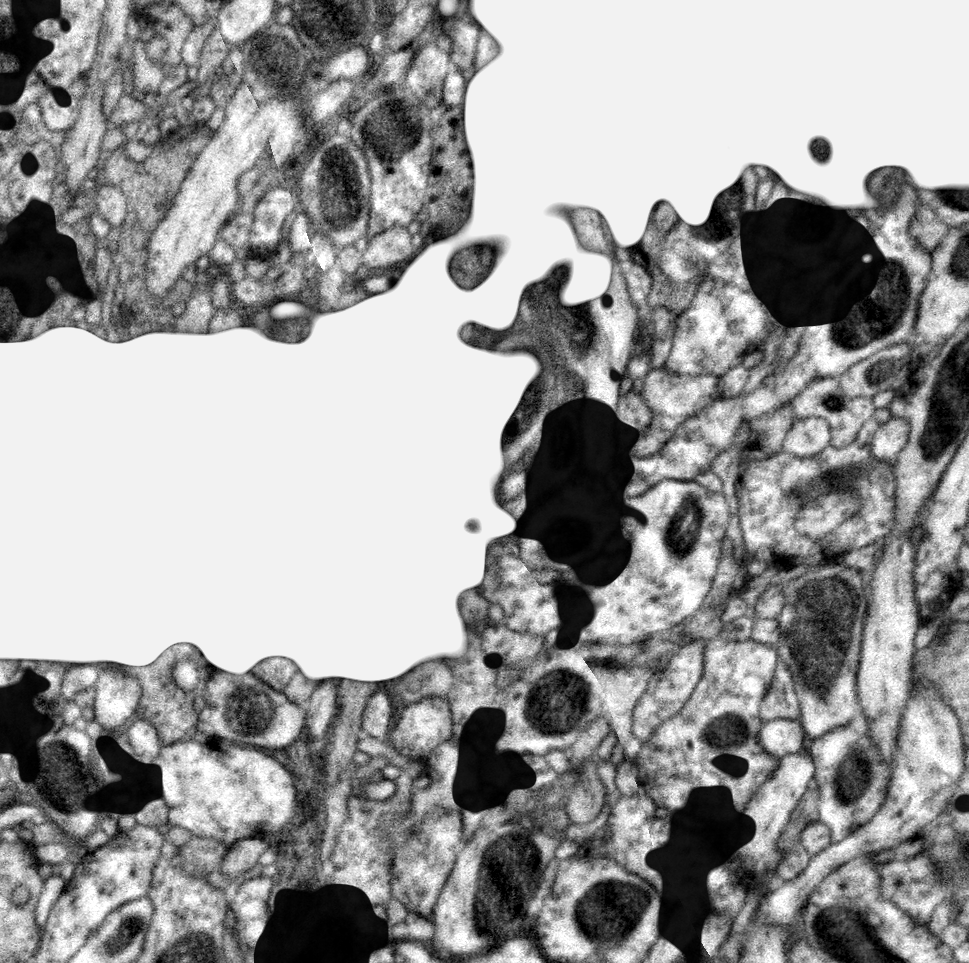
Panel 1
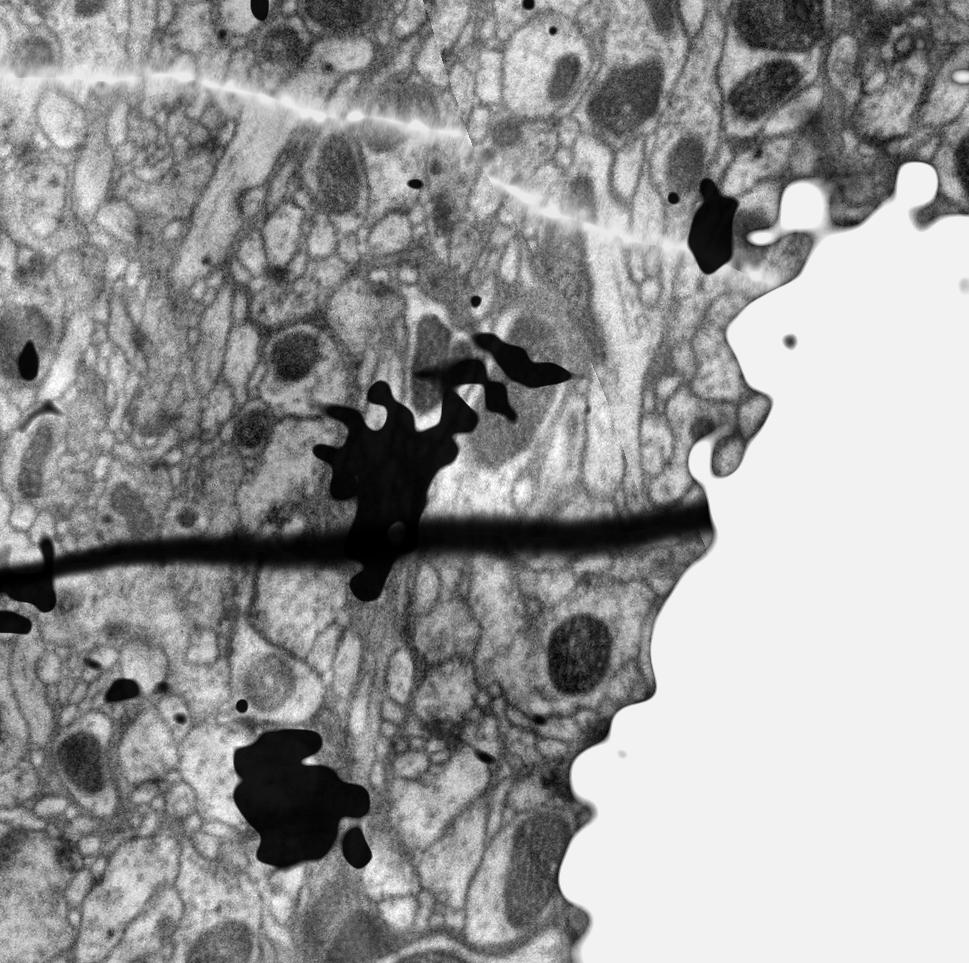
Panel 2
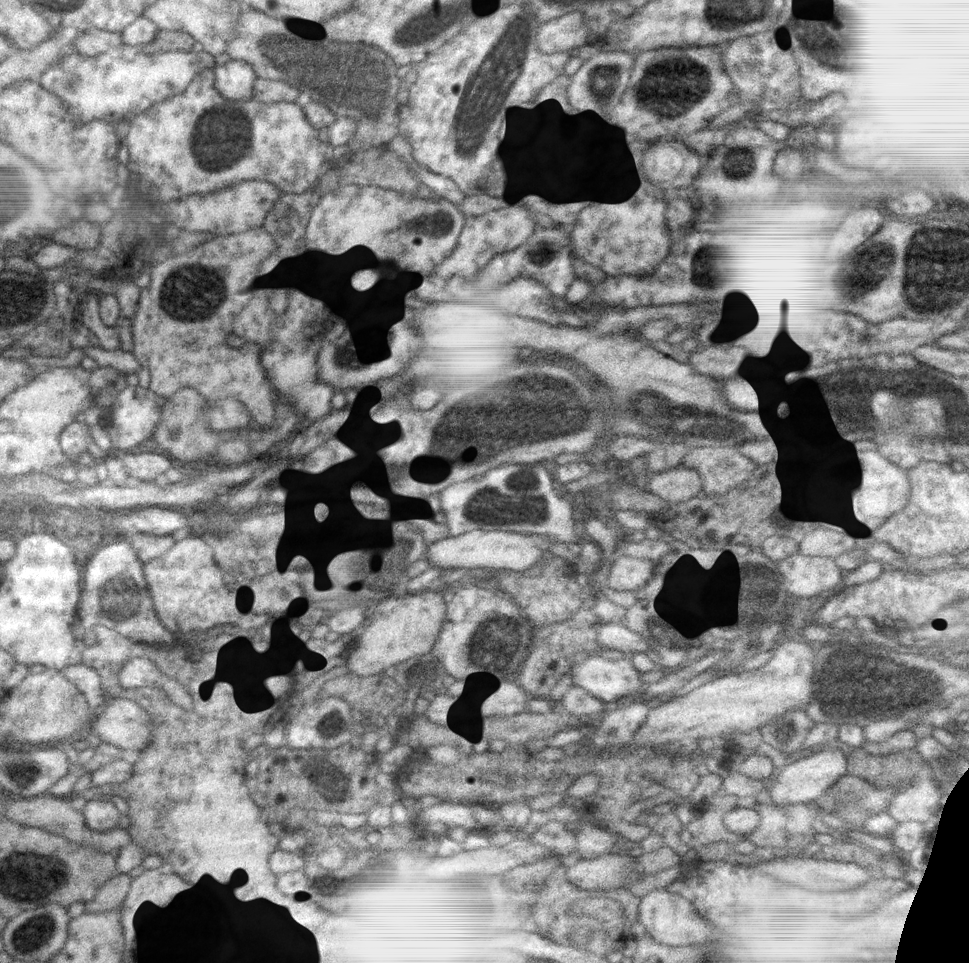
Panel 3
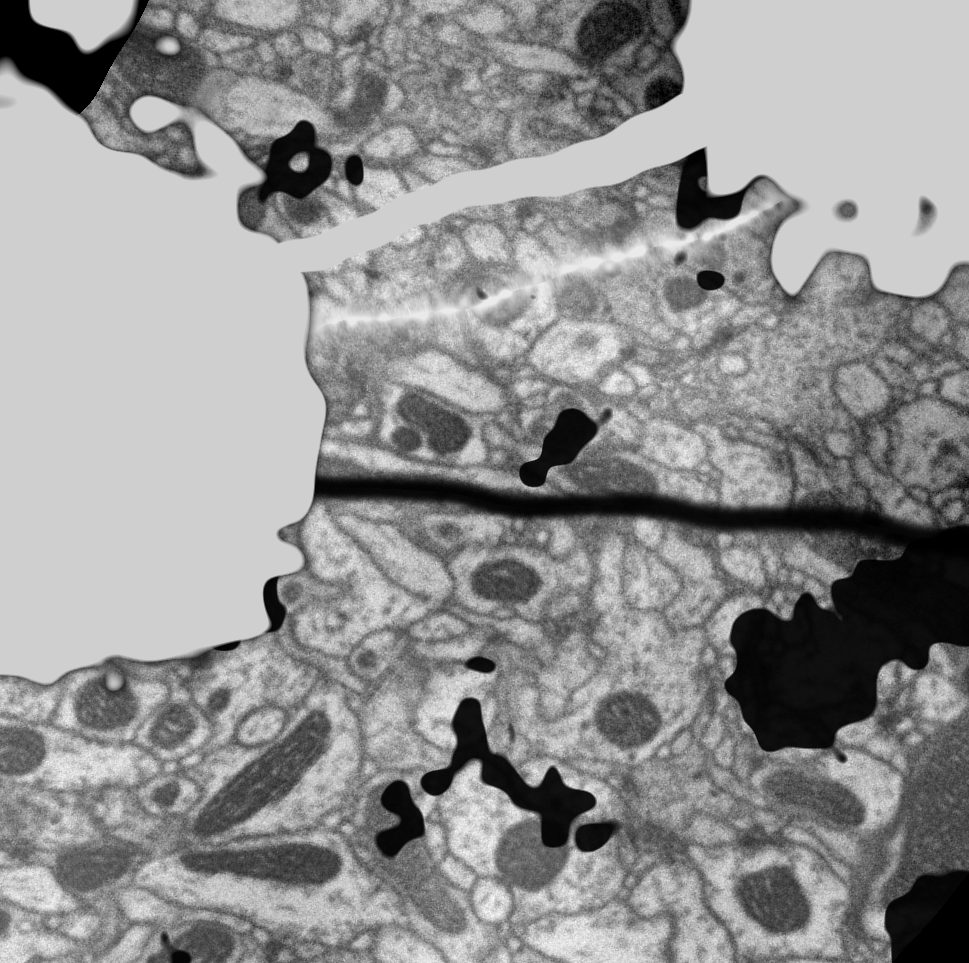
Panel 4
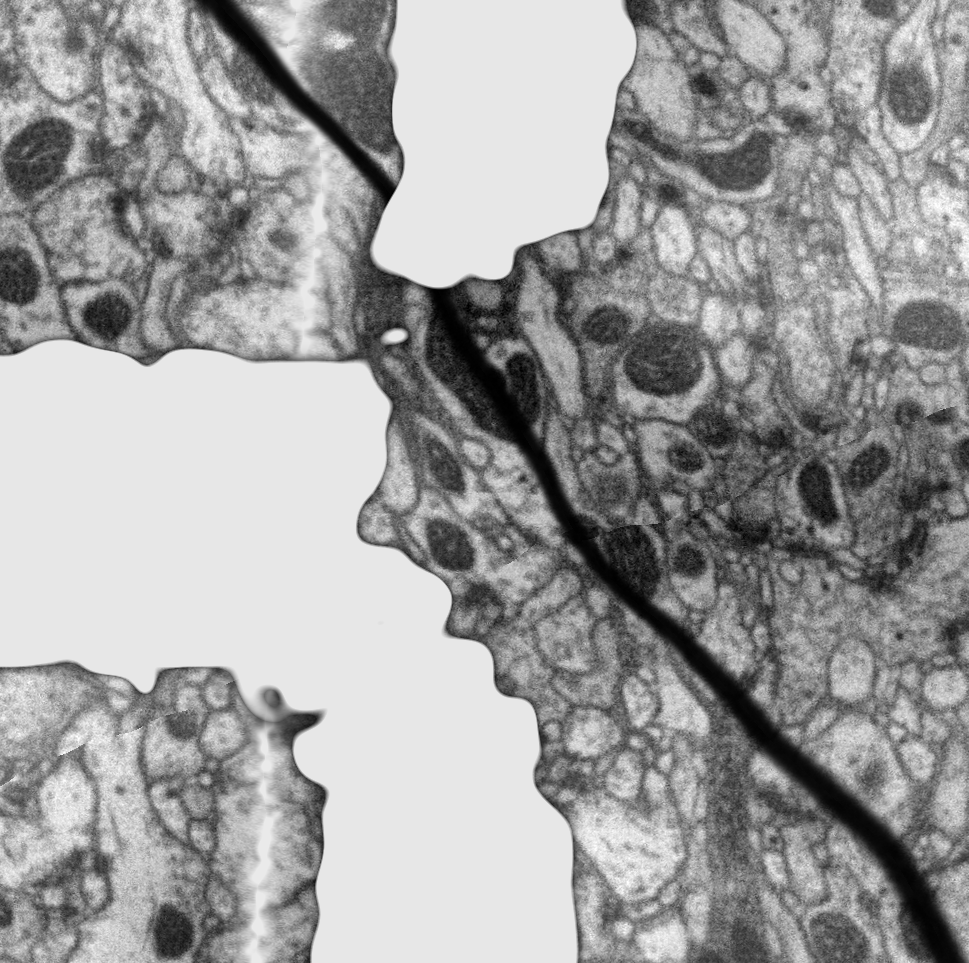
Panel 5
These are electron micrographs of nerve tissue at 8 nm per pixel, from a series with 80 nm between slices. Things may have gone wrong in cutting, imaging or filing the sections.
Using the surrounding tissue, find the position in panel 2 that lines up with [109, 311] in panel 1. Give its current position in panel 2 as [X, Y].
[126, 343]

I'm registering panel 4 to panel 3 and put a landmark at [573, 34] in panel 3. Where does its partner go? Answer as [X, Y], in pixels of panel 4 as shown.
[169, 790]

